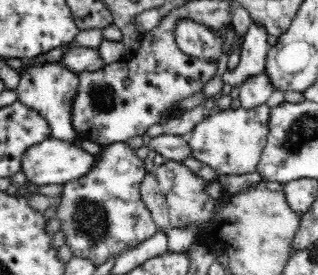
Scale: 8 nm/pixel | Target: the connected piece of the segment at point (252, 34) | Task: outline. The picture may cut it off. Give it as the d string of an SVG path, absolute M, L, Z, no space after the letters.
M253 23L241 45L240 64L232 70L225 72L224 83L240 88L248 78L260 76L265 72L265 60L268 56L268 33L264 27Z

